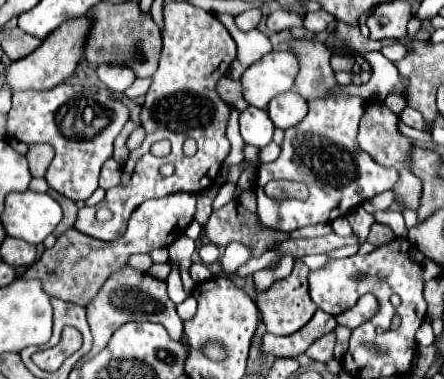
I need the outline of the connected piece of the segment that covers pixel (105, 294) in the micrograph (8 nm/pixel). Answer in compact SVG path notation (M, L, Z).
M123 267L121 271L117 271L115 275L111 275L105 285L101 287L99 295L87 305L87 321L91 325L91 333L93 333L93 349L91 353L87 353L81 361L97 355L111 339L111 335L125 323L129 321L153 321L153 323L161 323L171 339L179 341L183 335L183 321L177 315L175 303L169 299L167 295L167 283L153 279L147 273L139 273L131 267Z

